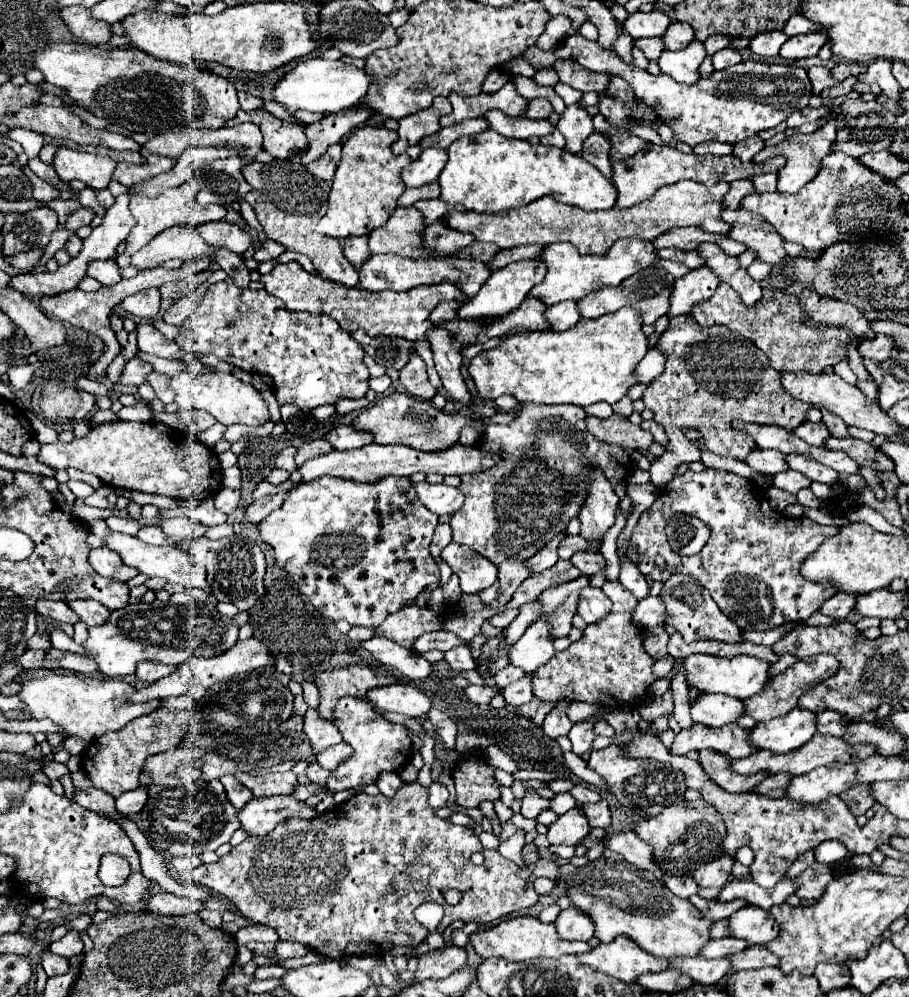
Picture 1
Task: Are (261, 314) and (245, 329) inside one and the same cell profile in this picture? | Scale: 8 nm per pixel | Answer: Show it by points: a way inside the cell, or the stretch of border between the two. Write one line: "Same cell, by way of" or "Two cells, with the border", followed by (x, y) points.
Same cell, by way of (254, 324)

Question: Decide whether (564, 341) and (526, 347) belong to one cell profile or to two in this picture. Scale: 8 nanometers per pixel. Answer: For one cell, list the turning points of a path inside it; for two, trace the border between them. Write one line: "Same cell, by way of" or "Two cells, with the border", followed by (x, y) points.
Same cell, by way of (545, 343)

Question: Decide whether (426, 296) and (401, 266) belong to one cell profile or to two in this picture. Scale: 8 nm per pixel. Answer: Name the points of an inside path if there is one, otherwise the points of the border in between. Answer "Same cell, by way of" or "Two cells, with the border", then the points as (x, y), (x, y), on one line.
Two cells, with the border (370, 291), (388, 290), (401, 293), (402, 291), (410, 291), (410, 289), (422, 285), (439, 285), (440, 283), (448, 282), (463, 290), (466, 297)

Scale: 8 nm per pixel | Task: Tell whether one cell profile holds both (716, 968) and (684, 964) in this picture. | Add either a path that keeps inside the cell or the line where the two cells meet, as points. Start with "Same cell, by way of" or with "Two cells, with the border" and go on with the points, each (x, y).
Same cell, by way of (716, 967)

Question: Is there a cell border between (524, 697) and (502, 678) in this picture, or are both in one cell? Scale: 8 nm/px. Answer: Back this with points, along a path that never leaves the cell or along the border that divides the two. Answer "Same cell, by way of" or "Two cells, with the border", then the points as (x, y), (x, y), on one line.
Two cells, with the border (503, 688), (506, 688), (508, 685), (511, 685), (512, 683), (515, 683), (516, 681), (523, 679), (527, 674)

